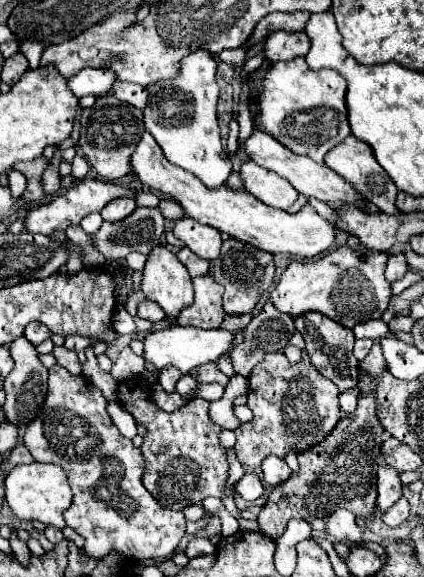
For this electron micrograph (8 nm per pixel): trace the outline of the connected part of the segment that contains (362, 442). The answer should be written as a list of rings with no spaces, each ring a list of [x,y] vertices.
[[[368,393],[358,399],[358,409],[350,419],[340,419],[336,429],[316,449],[298,455],[300,471],[280,489],[274,489],[258,515],[260,531],[272,539],[282,537],[290,519],[324,519],[336,509],[348,509],[358,519],[370,517],[376,501],[376,469],[380,461],[384,429],[376,421],[376,403]]]

